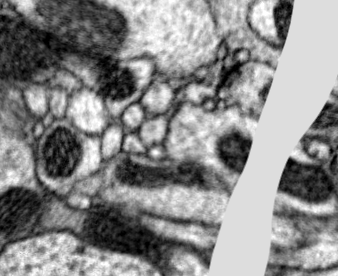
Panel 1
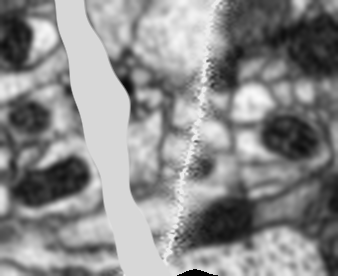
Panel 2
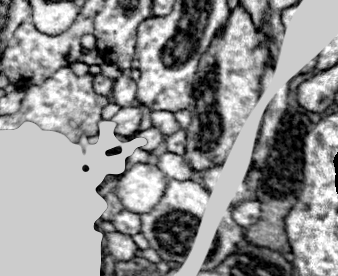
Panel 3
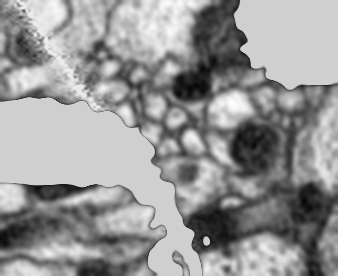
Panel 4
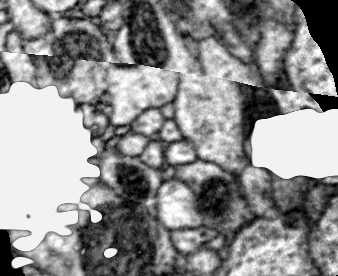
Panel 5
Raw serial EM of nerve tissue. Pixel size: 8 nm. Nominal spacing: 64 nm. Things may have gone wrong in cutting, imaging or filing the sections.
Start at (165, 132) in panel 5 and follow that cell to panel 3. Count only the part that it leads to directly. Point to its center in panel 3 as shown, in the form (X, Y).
(177, 144)

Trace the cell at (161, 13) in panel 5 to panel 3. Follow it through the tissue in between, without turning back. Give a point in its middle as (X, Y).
(170, 50)

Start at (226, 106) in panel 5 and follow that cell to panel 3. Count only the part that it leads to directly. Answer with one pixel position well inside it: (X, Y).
(224, 98)

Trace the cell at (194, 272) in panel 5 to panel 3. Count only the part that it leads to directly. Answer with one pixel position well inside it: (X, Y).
(122, 246)

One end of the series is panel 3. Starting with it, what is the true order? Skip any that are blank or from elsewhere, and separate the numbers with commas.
3, 1, 2, 4, 5

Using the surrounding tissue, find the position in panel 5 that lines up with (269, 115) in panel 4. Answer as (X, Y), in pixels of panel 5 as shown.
(203, 232)

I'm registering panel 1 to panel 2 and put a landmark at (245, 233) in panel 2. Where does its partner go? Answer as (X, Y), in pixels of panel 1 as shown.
(85, 238)

